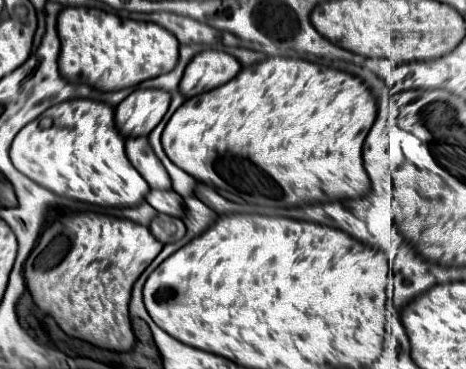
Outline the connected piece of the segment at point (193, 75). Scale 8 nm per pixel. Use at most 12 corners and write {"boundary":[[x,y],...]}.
{"boundary":[[204,50],[180,80],[184,98],[232,80],[242,66],[220,50]]}

